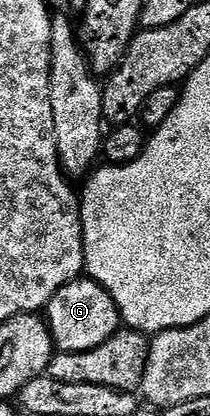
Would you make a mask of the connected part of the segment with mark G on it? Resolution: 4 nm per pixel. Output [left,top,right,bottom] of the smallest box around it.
[47,276,122,354]

